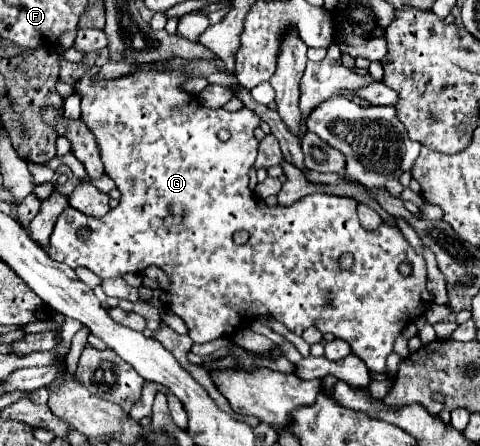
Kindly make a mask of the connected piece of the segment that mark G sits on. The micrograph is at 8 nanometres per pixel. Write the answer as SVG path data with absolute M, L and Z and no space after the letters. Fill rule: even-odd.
M172 60L172 62L158 62L154 64L152 70L148 72L136 72L132 76L122 76L122 78L114 78L114 80L98 80L96 76L86 76L76 84L76 90L82 92L82 118L84 122L88 122L88 126L92 126L92 130L96 130L96 138L100 138L100 150L102 150L102 162L106 166L106 174L116 182L116 188L120 190L120 202L114 210L110 210L104 218L88 218L82 216L80 212L76 212L76 208L66 208L60 218L54 224L54 232L50 236L50 246L48 246L48 256L56 262L68 264L70 268L78 268L84 266L88 270L92 270L98 278L116 278L116 276L124 276L124 274L142 274L148 266L158 266L160 270L166 272L168 276L168 310L172 310L176 316L180 316L186 326L188 326L188 336L196 342L196 344L206 344L210 340L216 338L226 338L230 336L240 326L244 320L254 320L262 314L268 314L272 318L276 318L278 322L282 322L290 332L294 334L302 334L304 328L308 326L316 326L320 332L332 332L336 338L342 338L350 344L352 352L364 360L364 364L368 366L368 370L378 372L378 374L386 374L388 366L386 366L386 358L392 352L394 346L394 338L402 332L404 328L404 318L414 320L418 316L422 316L428 310L428 290L426 290L426 262L422 256L416 254L416 250L408 244L408 240L402 236L402 232L396 226L390 226L386 222L382 222L376 230L366 230L362 228L362 224L358 222L358 214L356 214L356 200L348 198L348 196L330 196L330 194L310 194L300 198L298 202L290 204L290 206L268 206L262 198L258 198L249 188L249 171L254 166L256 154L258 154L258 140L254 135L254 128L260 126L260 118L252 112L252 110L238 110L238 112L226 112L222 108L218 110L210 110L202 104L198 104L198 98L184 92L182 84L190 78L196 76L206 76L212 74L212 62L184 62L184 60ZM226 128L230 132L230 140L222 142L218 138L218 130ZM88 228L90 230L90 238L82 238L80 230ZM236 230L246 230L250 232L250 240L244 246L236 246L232 240L232 234ZM350 252L354 256L354 264L348 270L342 270L338 264L340 254ZM408 260L412 264L412 276L402 276L398 272L398 266Z

